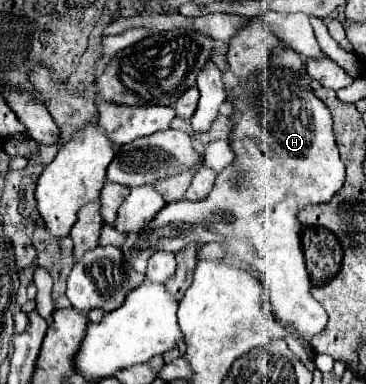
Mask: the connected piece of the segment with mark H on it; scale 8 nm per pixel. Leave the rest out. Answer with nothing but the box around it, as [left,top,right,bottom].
[123,42,345,340]

